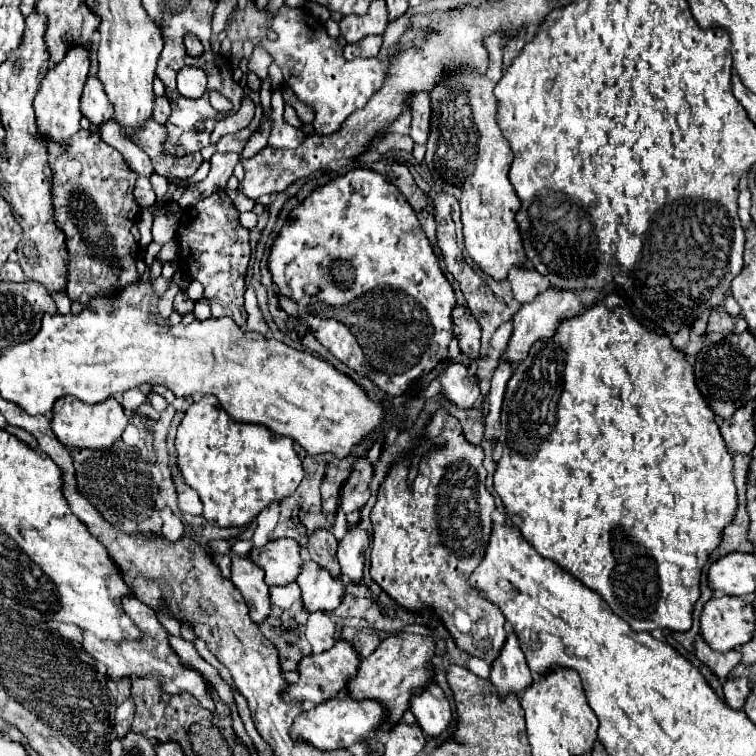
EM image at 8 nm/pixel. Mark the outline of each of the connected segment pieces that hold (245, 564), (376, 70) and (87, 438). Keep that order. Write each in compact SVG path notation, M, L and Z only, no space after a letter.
M232 557L232 583L240 589L248 609L250 619L262 623L272 609L270 587L264 583L264 573L248 557Z
M254 3L246 7L246 13L236 13L234 23L230 25L228 37L232 41L252 39L254 43L262 43L262 47L276 59L278 67L284 73L284 81L288 87L294 89L298 99L316 111L314 129L318 135L330 135L340 129L340 125L358 109L362 109L368 99L386 83L390 57L384 49L376 57L365 59L358 57L346 61L342 57L342 47L336 39L332 39L320 21L314 21L304 9L290 9L282 7L270 27L276 31L276 41L266 39L266 15L256 9Z
M60 397L60 401L54 405L52 431L68 449L108 449L122 437L128 423L130 421L120 401L114 397L98 405L86 405L74 397Z

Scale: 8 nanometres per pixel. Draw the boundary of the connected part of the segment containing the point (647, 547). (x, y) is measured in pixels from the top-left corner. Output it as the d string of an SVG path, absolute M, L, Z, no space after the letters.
M617 291L608 293L594 307L584 313L564 319L552 339L538 341L530 347L526 361L514 367L512 379L506 385L502 405L502 431L498 441L502 443L502 459L496 463L494 491L500 495L510 521L522 531L524 539L534 545L542 555L558 563L562 569L580 579L586 587L600 593L600 597L630 623L636 631L652 631L654 627L688 631L692 627L692 607L700 597L700 573L708 555L718 547L722 529L736 515L736 487L732 481L732 455L724 445L720 427L714 423L714 413L700 395L694 381L694 369L686 355L672 345L672 339L656 329L650 329L631 311L627 301Z

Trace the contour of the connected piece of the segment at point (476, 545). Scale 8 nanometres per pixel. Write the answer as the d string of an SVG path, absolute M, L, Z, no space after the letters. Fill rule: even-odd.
M438 409L432 415L422 437L440 437L444 445L442 449L434 449L434 453L426 453L426 457L422 457L418 467L418 477L412 485L408 485L410 453L390 465L390 471L380 485L376 505L370 513L370 521L374 529L370 575L402 607L410 611L432 607L442 619L442 623L446 625L446 629L452 633L460 649L464 649L470 655L482 657L486 663L494 661L490 671L490 681L498 689L500 697L508 695L510 691L520 693L530 685L532 673L518 645L518 637L514 631L510 631L510 635L506 633L506 619L502 617L502 611L498 609L498 605L494 605L492 601L486 601L486 597L482 597L478 589L472 589L468 581L470 573L474 573L474 569L482 563L482 553L486 553L486 541L490 539L492 525L494 525L492 513L496 511L494 497L486 489L486 469L482 465L484 449L480 445L472 445L466 441L460 421L452 417L446 409Z

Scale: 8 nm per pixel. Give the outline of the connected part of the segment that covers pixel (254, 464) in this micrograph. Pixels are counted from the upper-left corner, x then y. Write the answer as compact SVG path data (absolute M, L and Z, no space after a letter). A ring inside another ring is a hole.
M204 395L198 403L192 403L192 405L188 407L188 411L186 411L182 423L178 425L178 433L176 433L176 457L178 457L178 471L180 471L182 479L184 479L184 483L186 483L188 487L192 487L192 489L200 495L200 501L204 503L204 513L202 513L202 515L206 517L206 521L208 521L210 525L216 525L216 527L246 527L246 525L250 525L250 523L258 517L258 513L260 513L262 509L266 509L270 503L282 501L282 499L290 497L290 495L294 493L294 489L300 485L302 477L304 477L302 461L300 461L300 457L296 455L296 451L294 451L294 439L290 439L290 437L276 437L276 435L274 435L270 429L266 429L264 425L238 423L238 421L230 419L228 413L220 407L220 403L218 403L218 399L216 399L214 395Z

